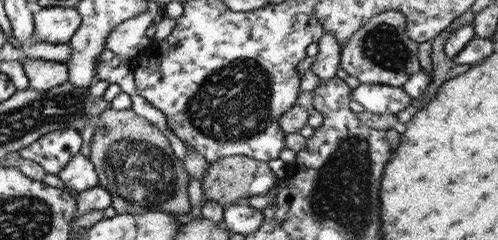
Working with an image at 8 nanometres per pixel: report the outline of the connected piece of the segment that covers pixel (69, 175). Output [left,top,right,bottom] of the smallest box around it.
[57,151,97,193]

